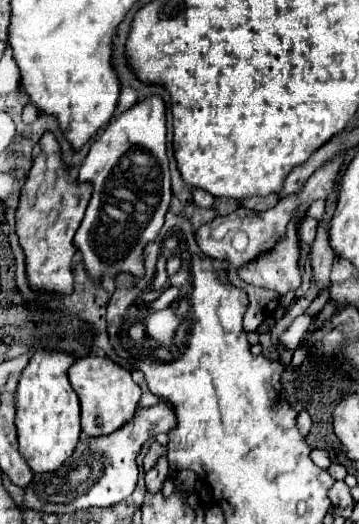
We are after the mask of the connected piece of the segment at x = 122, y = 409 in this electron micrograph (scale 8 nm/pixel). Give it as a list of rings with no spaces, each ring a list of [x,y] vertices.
[[[88,355],[88,357],[76,359],[74,365],[68,369],[68,379],[80,399],[82,431],[88,437],[110,435],[134,419],[136,407],[140,401],[140,387],[132,381],[130,371],[116,365],[108,357]]]

